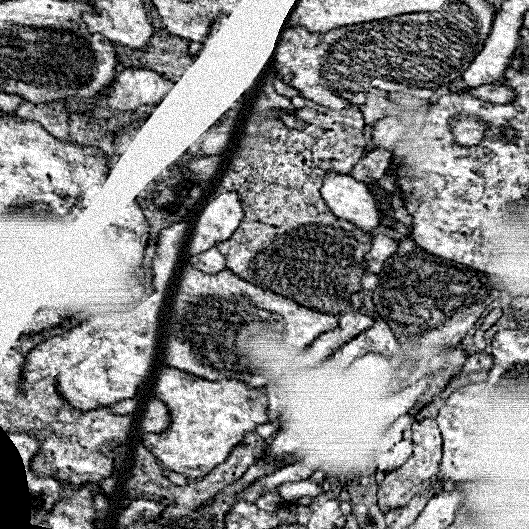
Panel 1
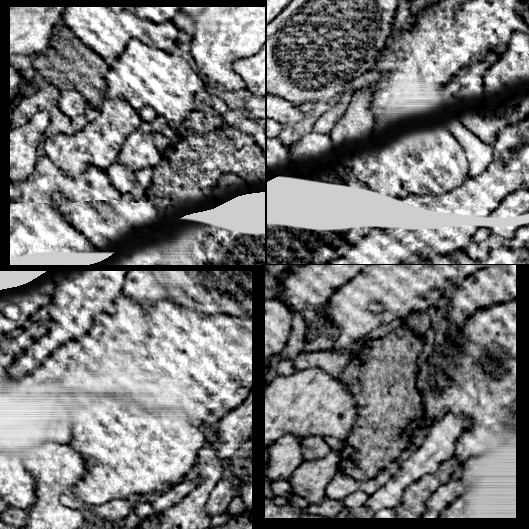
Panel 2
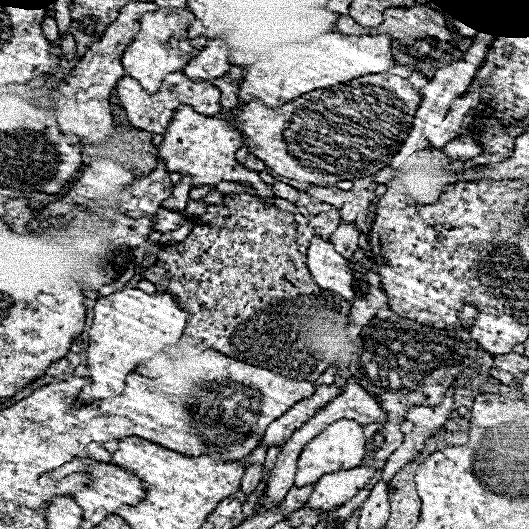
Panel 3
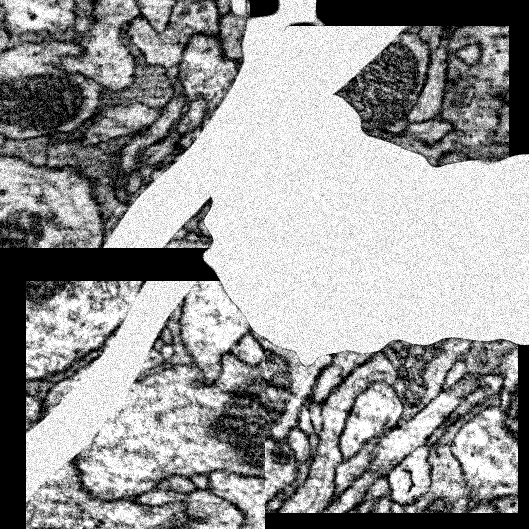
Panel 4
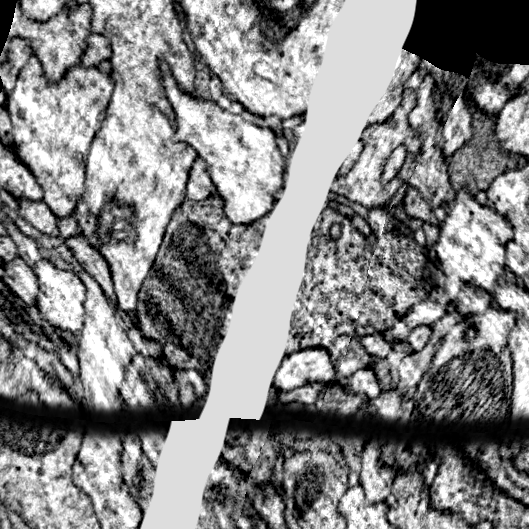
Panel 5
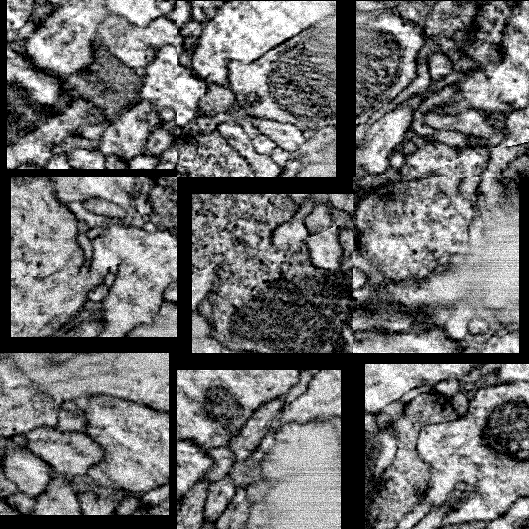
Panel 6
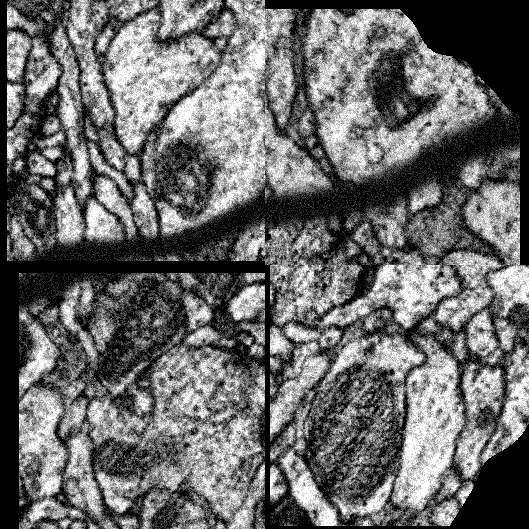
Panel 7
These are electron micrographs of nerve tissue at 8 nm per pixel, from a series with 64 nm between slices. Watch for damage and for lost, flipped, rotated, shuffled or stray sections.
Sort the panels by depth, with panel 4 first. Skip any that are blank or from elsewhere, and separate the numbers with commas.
4, 1, 3, 7, 5, 6, 2

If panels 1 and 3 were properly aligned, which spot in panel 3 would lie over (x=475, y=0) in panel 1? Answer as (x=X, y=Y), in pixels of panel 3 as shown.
(x=398, y=89)

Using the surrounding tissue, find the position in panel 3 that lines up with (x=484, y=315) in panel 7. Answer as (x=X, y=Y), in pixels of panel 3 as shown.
(x=187, y=72)

